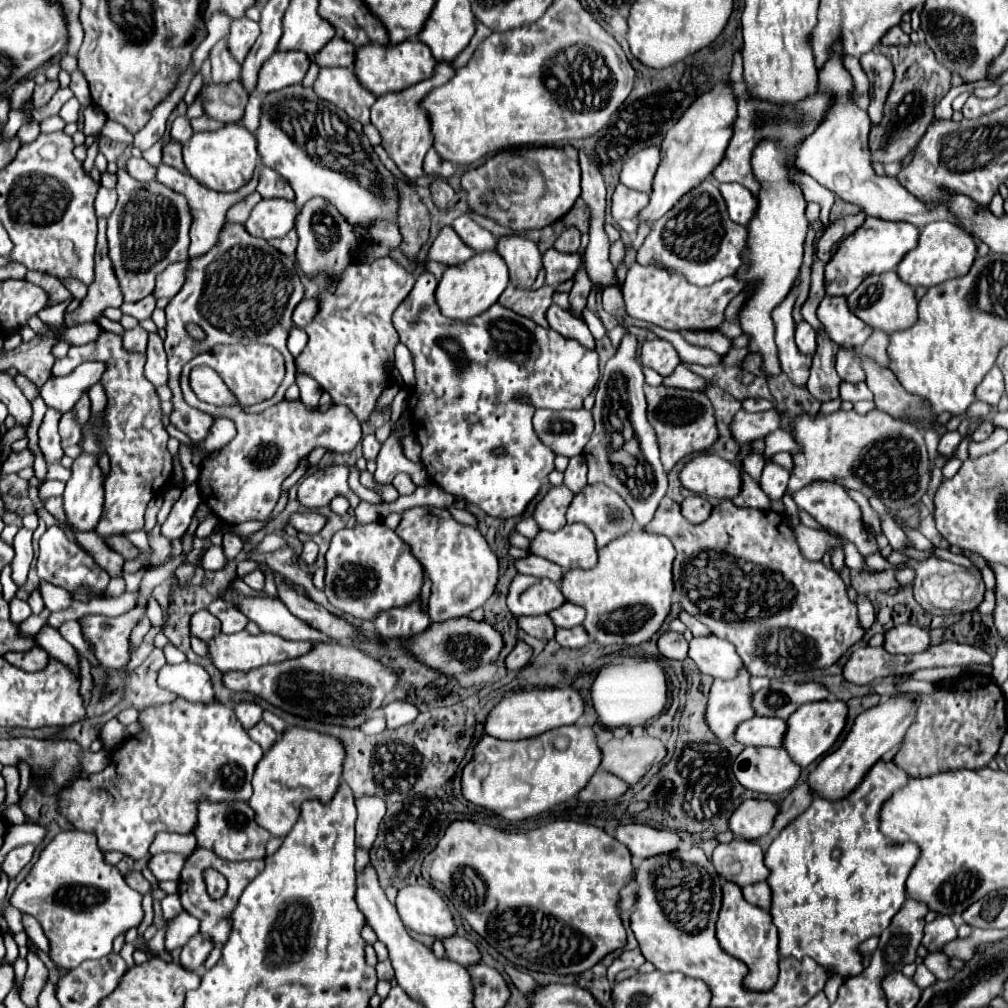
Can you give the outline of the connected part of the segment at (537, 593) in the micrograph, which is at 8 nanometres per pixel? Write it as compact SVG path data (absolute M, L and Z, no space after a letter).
M517 574L509 584L507 592L507 608L521 616L537 616L549 614L553 608L559 608L565 602L559 586L545 578L533 578Z

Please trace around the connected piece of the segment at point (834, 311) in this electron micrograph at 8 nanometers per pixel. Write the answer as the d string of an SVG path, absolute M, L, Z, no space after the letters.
M825 296L817 308L817 316L825 326L825 332L839 346L859 348L873 334L873 328L867 326L861 318L849 312L845 296Z

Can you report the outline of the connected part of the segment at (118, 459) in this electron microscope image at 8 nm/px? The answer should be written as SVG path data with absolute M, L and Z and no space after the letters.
M101 332L101 336L95 342L89 342L85 346L71 346L69 354L65 358L55 360L52 367L52 375L55 377L65 376L71 373L80 361L101 361L107 364L107 372L103 374L101 382L105 386L107 392L107 424L109 428L105 428L103 434L103 444L107 450L107 456L111 460L111 474L105 480L105 506L103 506L103 514L101 520L95 528L97 534L101 536L113 536L113 534L127 534L133 530L141 530L143 528L143 514L145 508L149 504L149 500L153 498L153 494L157 494L157 490L161 490L163 486L169 484L171 480L171 456L167 450L167 440L169 434L161 422L161 408L159 408L159 398L155 394L153 384L143 376L143 366L145 366L145 356L143 354L135 354L135 352L127 352L121 344L121 336L111 334L111 332Z

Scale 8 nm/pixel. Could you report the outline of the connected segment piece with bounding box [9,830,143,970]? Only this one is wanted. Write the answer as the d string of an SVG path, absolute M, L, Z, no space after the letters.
M71 830L49 842L25 880L15 888L11 906L35 916L49 940L49 958L65 970L111 952L113 938L143 920L141 894L127 886L123 874L105 864L93 834Z

